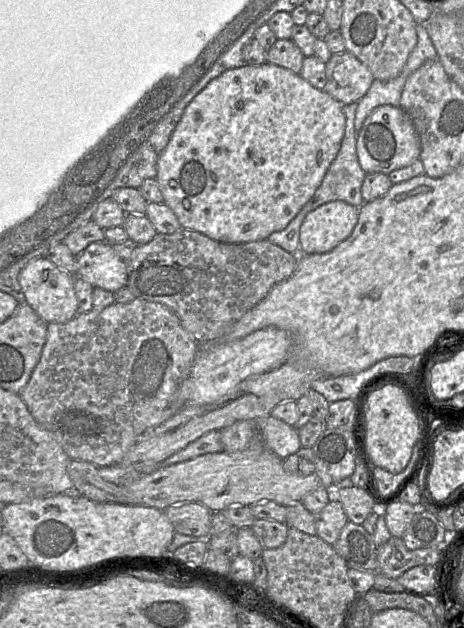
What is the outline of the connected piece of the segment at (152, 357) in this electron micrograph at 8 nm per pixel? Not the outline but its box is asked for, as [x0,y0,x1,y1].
[20,298,198,467]

